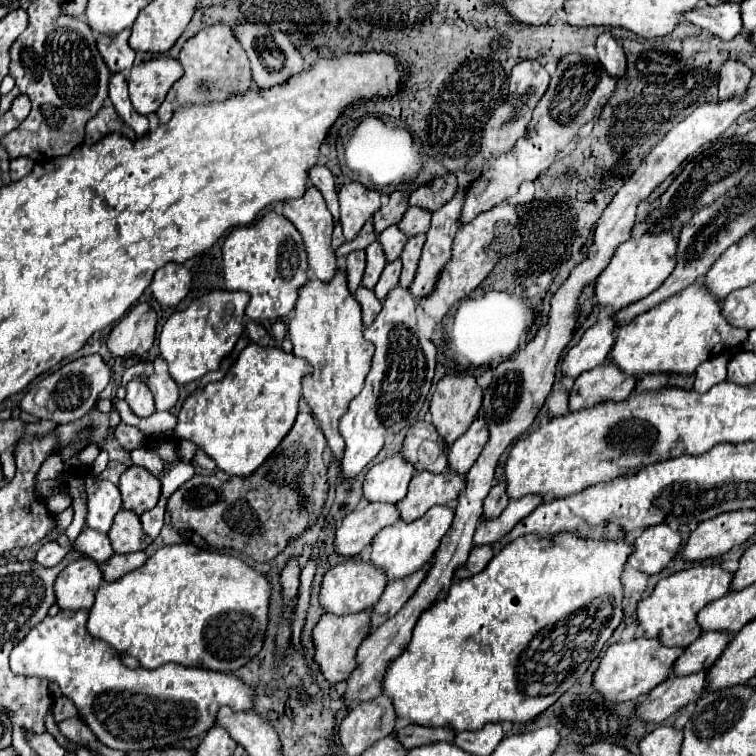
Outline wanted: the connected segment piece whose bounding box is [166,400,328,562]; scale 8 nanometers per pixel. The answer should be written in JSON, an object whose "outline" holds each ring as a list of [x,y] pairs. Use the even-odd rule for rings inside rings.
{"outline":[[[302,400],[294,426],[258,470],[248,476],[228,476],[218,470],[216,474],[194,476],[184,482],[166,500],[170,524],[176,530],[186,528],[200,534],[214,550],[236,550],[236,554],[256,562],[272,560],[284,550],[290,538],[302,534],[316,522],[324,506],[328,490],[326,464],[322,460],[324,448],[326,438],[312,410]],[[300,498],[304,502],[302,510]]]}

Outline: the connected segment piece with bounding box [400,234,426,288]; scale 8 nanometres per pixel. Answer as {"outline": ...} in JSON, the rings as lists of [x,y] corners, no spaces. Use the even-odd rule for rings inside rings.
{"outline":[[[418,234],[418,236],[412,236],[408,240],[408,244],[404,246],[404,252],[402,252],[402,274],[400,274],[400,284],[402,286],[410,286],[414,274],[416,274],[416,268],[418,268],[418,258],[420,258],[420,252],[422,252],[422,246],[424,246],[424,240],[426,236],[424,234]]]}

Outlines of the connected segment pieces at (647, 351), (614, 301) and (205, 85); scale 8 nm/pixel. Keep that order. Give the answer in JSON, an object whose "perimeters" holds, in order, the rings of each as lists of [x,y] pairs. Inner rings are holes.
{"perimeters":[[[[696,282],[656,308],[644,312],[634,322],[622,326],[610,350],[610,364],[634,378],[646,374],[690,376],[704,360],[738,348],[746,336],[746,330],[736,330],[726,324],[726,318],[720,314],[720,302]]],[[[662,232],[658,236],[642,234],[638,240],[628,240],[620,244],[610,264],[596,280],[596,286],[594,286],[596,302],[600,306],[610,306],[612,310],[622,310],[628,304],[648,296],[658,286],[662,286],[662,282],[674,270],[674,264],[676,264],[674,252],[676,252],[676,238],[672,232]]],[[[226,24],[208,26],[198,34],[194,34],[192,38],[188,38],[178,56],[178,62],[182,64],[184,74],[176,84],[172,84],[166,102],[156,110],[160,124],[166,124],[172,118],[174,110],[180,108],[182,104],[190,106],[190,104],[212,104],[218,100],[226,102],[230,96],[236,96],[238,92],[244,94],[248,88],[252,88],[250,60],[240,42],[236,40],[236,36],[232,34],[232,28]]]]}

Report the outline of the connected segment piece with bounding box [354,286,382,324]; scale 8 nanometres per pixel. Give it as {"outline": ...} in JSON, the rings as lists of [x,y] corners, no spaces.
{"outline":[[[360,286],[354,294],[354,298],[360,302],[362,306],[362,322],[364,324],[372,324],[374,322],[374,316],[378,316],[380,308],[382,308],[382,302],[376,298],[376,294],[366,288],[366,286]]]}

